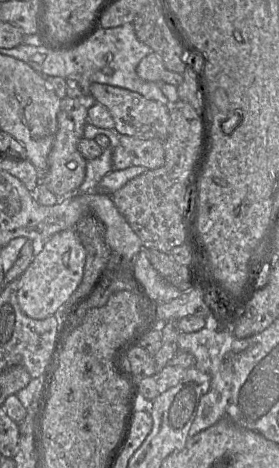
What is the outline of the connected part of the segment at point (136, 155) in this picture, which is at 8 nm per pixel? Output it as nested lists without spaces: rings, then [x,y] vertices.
[[[119,134],[119,143],[129,153],[132,164],[148,170],[161,167],[165,161],[164,140],[159,138],[139,139]]]

